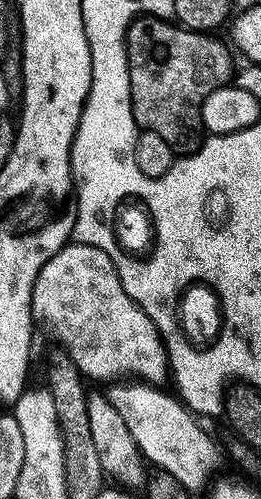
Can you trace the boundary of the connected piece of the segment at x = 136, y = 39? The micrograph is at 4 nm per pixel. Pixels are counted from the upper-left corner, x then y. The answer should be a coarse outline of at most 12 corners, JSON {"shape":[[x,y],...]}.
{"shape":[[134,18],[138,127],[178,155],[203,141],[204,98],[235,78],[210,33]]}

